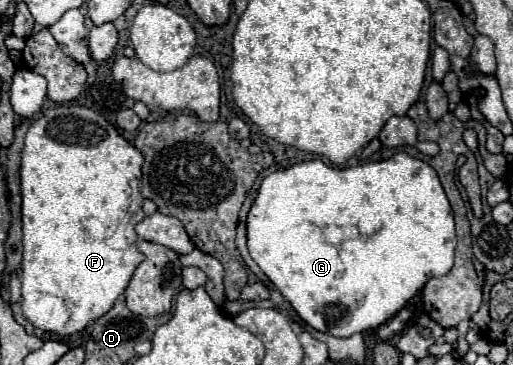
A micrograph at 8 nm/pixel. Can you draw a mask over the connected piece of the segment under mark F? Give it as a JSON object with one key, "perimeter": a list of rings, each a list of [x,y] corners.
{"perimeter":[[[58,105],[58,107],[44,111],[30,125],[30,129],[26,133],[26,141],[24,141],[24,149],[22,149],[22,165],[20,165],[22,247],[24,247],[20,280],[22,283],[21,294],[24,297],[21,303],[22,311],[24,311],[26,321],[30,321],[34,327],[48,331],[48,333],[56,333],[60,337],[74,335],[74,333],[82,331],[90,321],[106,315],[112,309],[114,301],[128,287],[128,281],[130,281],[134,269],[144,261],[144,255],[137,249],[137,235],[134,227],[141,219],[145,218],[145,214],[140,214],[144,201],[140,190],[140,167],[142,167],[142,153],[138,153],[138,149],[132,143],[128,143],[102,115],[98,115],[96,111],[92,111],[88,107]]]}

